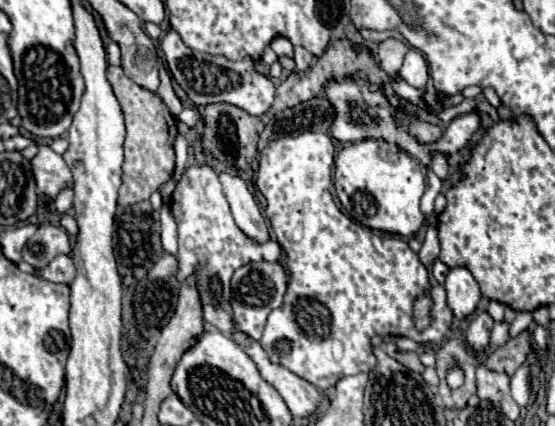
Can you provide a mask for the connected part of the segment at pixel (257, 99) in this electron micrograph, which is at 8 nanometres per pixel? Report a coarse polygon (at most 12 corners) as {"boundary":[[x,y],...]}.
{"boundary":[[161,41],[167,65],[195,105],[231,103],[263,115],[275,97],[253,61]]}

